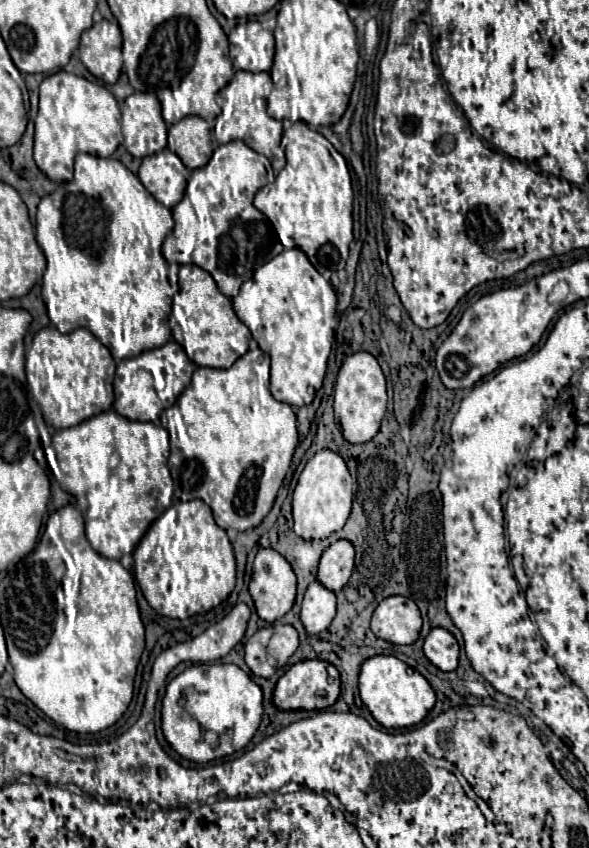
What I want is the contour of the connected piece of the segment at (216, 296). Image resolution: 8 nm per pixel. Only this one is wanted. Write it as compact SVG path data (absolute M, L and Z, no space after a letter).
M196 264L180 266L178 294L174 296L172 316L182 326L184 350L192 362L208 368L230 368L240 356L246 354L250 344L250 330L238 320L232 300L224 296L212 276Z

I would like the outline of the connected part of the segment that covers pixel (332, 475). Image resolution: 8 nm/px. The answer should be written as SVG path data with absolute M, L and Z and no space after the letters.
M332 450L316 452L304 466L298 484L292 494L292 512L294 512L294 532L304 540L324 540L332 532L342 530L350 516L354 500L352 478L342 456Z

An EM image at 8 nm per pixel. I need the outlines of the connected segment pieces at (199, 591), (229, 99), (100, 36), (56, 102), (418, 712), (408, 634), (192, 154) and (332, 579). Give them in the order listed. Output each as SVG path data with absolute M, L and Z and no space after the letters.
M202 500L192 502L176 502L164 514L160 514L150 530L142 536L134 550L134 574L140 584L140 590L148 604L162 616L168 618L190 618L194 614L204 614L216 608L232 590L236 580L236 560L232 552L232 544L228 542L226 532L214 522L212 510Z
M238 70L234 78L228 82L228 86L224 86L216 96L216 102L222 110L218 116L218 124L214 126L216 140L222 144L230 140L242 140L246 142L246 146L250 146L258 154L272 158L272 150L280 146L280 138L282 138L282 122L270 118L266 112L266 96L270 94L273 87L269 72L254 74L254 72Z
M100 20L80 38L80 60L98 80L114 84L122 68L122 36L114 22Z
M64 70L42 80L39 87L38 116L34 120L34 160L38 168L54 182L72 180L72 164L78 152L112 156L123 140L121 111L102 84L88 82Z
M394 656L368 658L360 670L358 690L362 702L366 704L374 720L388 730L416 726L418 722L422 722L422 718L430 712L430 708L436 702L434 690L430 688L428 680L420 672L416 672L414 668L410 668L408 664L404 664Z
M404 596L384 598L372 614L372 632L392 644L412 644L418 640L422 618L418 606Z
M186 116L168 128L168 148L182 158L188 170L196 170L210 160L212 136L210 124L200 116Z
M348 540L330 544L318 564L318 582L332 592L340 592L354 570L354 546Z

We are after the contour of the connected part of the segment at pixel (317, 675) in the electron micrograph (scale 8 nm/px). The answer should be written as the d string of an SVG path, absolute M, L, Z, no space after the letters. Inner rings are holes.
M304 660L294 666L290 666L284 676L280 676L272 704L280 710L324 710L332 706L340 696L340 674L338 670L324 660ZM318 692L324 692L322 696L316 696Z

